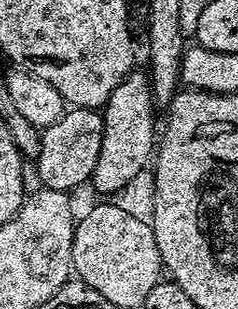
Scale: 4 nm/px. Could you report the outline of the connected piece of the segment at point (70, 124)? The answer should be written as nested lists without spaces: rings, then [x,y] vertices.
[[[69,108],[55,124],[40,131],[41,147],[35,159],[39,178],[44,189],[73,192],[76,186],[90,181],[95,172],[95,160],[99,160],[99,148],[103,148],[103,120],[93,108]]]

